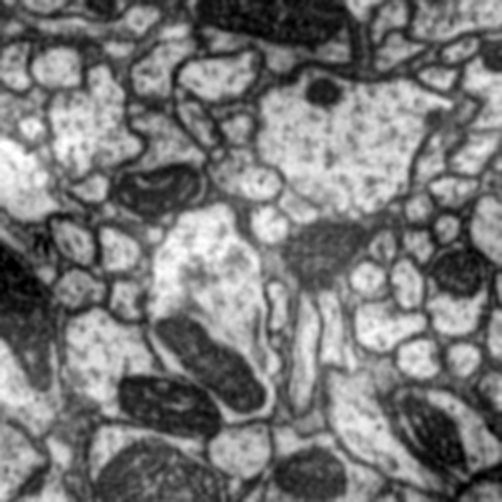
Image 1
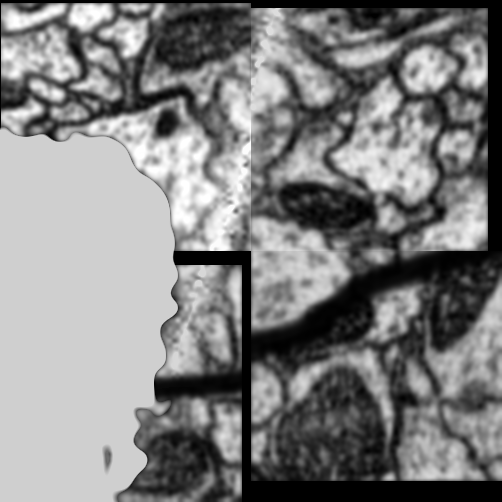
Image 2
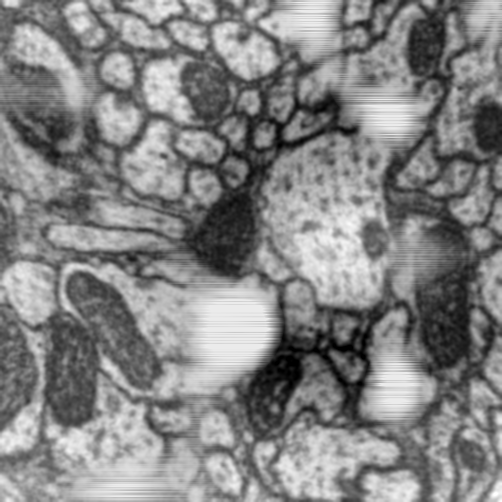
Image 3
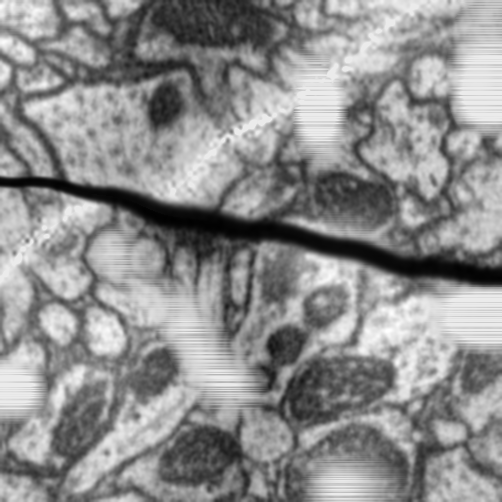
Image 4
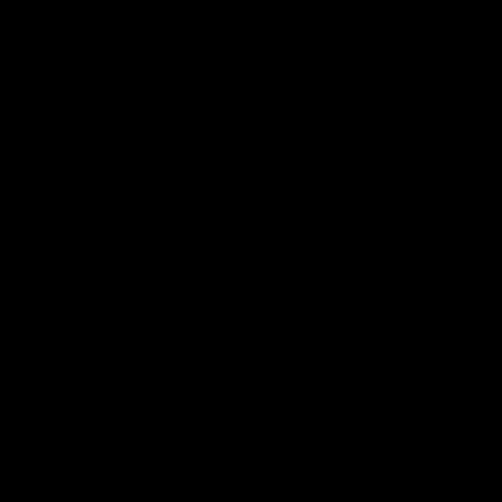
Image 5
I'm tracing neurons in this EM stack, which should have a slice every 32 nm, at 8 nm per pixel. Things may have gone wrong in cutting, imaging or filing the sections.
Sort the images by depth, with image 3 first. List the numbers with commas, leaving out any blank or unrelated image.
3, 1, 4, 2

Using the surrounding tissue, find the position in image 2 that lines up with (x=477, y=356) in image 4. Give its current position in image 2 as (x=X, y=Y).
(x=448, y=295)

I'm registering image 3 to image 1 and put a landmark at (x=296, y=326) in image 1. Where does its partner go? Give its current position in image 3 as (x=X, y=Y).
(x=150, y=253)

